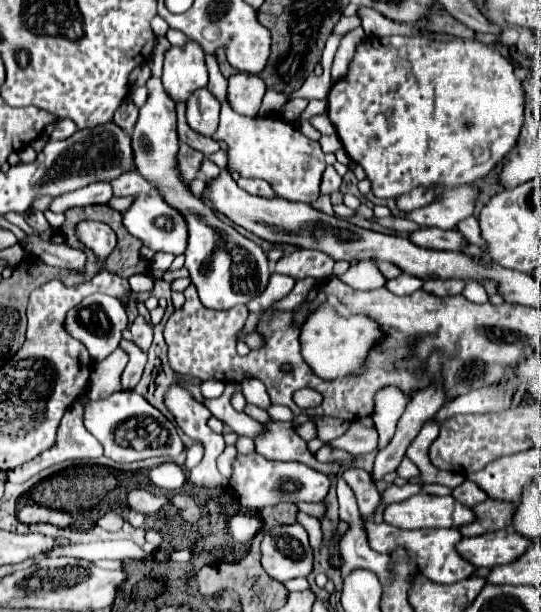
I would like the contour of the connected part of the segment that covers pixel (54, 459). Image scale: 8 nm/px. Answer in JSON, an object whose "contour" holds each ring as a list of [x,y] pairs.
{"contour":[[[75,402],[61,420],[55,446],[39,454],[35,458],[35,464],[39,468],[47,468],[69,458],[99,458],[99,456],[103,456],[103,446],[93,436],[85,436],[83,408],[79,402]]]}

